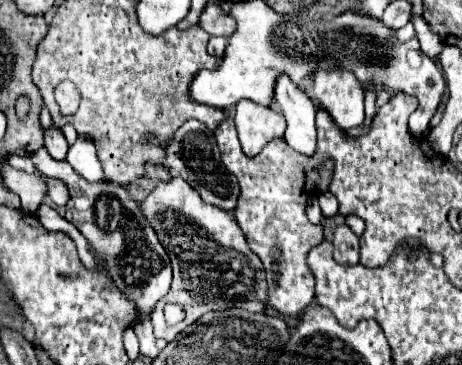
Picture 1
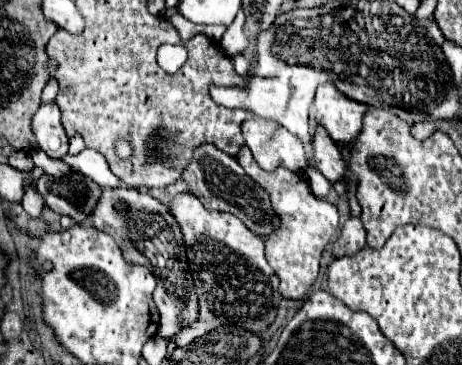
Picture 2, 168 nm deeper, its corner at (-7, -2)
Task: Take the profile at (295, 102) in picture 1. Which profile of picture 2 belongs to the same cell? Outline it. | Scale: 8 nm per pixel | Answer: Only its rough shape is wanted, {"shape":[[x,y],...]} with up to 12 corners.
{"shape":[[313,130],[313,164],[329,182],[343,180],[351,216],[361,214],[355,200],[357,178],[345,166],[339,146]]}

